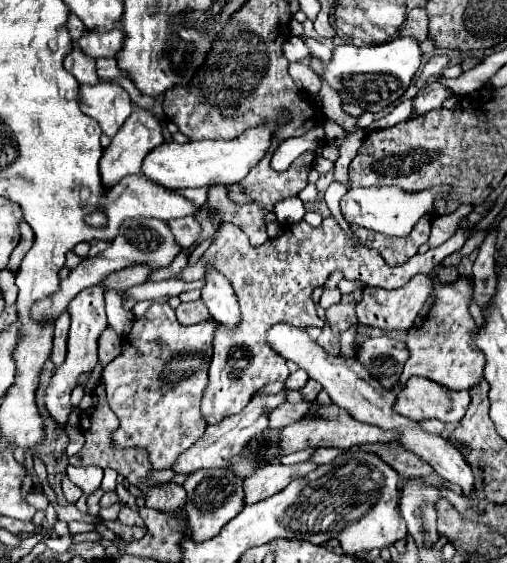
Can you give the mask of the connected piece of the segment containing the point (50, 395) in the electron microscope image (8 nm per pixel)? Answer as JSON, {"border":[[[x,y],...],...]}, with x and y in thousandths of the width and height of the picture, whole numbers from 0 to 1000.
{"border":[[[179,510],[164,513],[132,545],[140,560],[140,584],[136,584],[136,613],[132,613],[132,634],[128,641],[105,655],[101,680],[89,691],[89,723],[112,758],[128,758],[136,734],[144,730],[140,719],[140,694],[156,684],[156,670],[172,666],[187,655],[191,648],[191,602],[207,584],[207,531],[203,531],[203,513],[199,510]]]}

